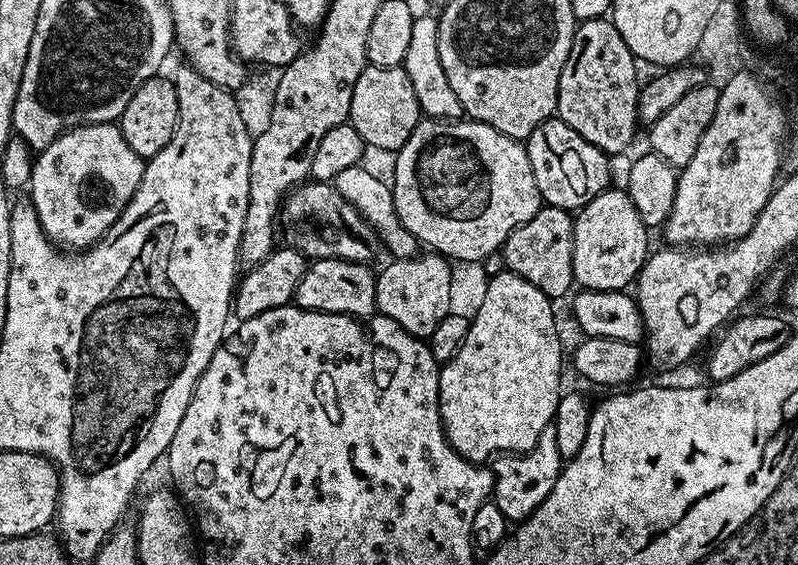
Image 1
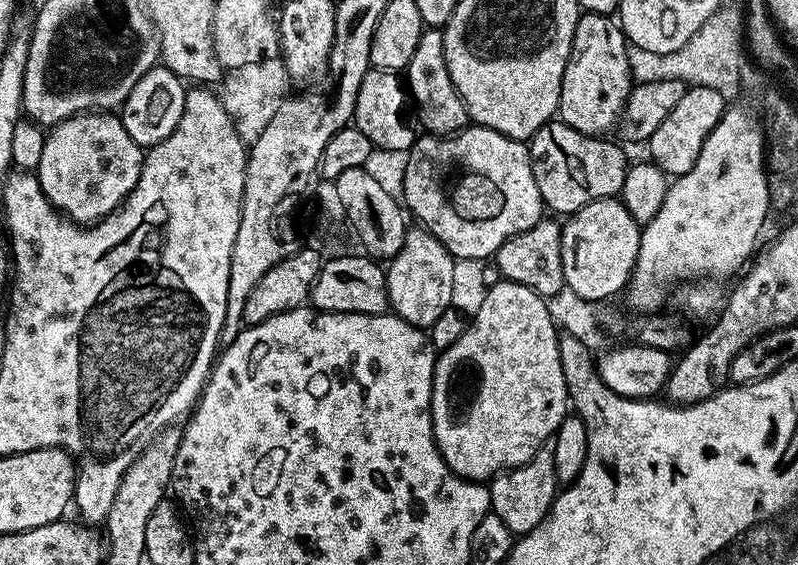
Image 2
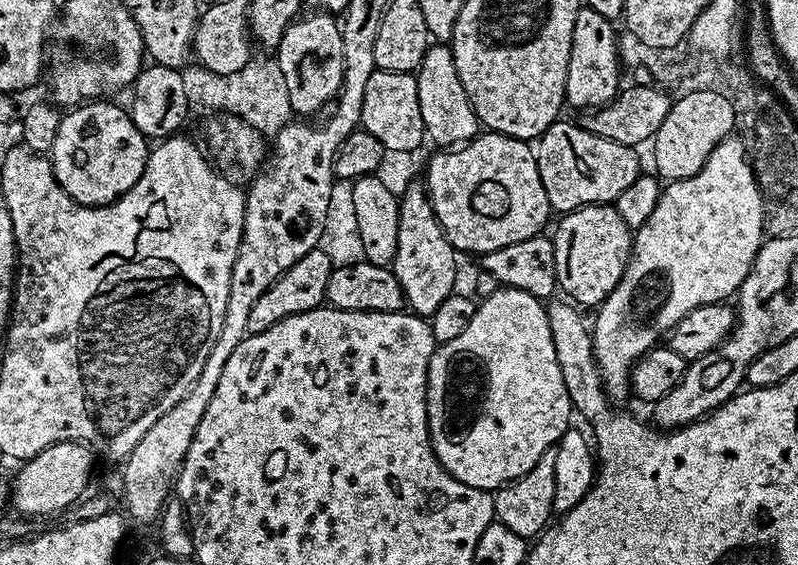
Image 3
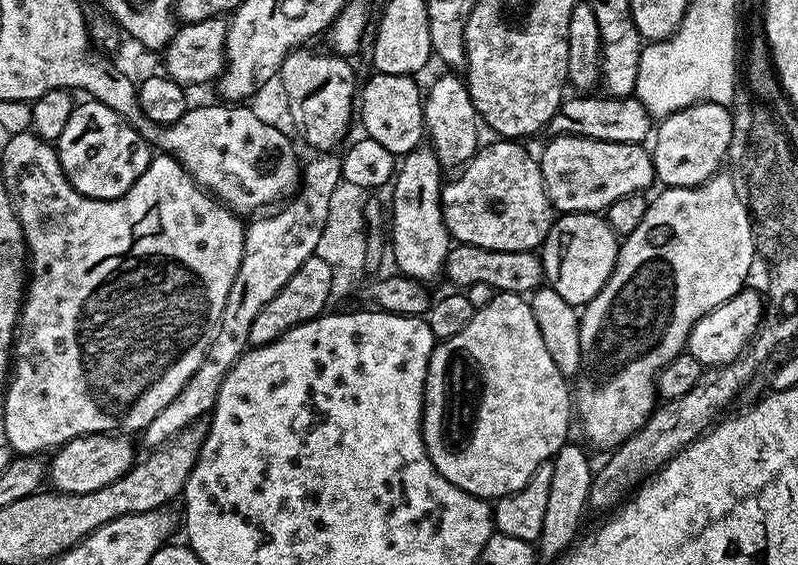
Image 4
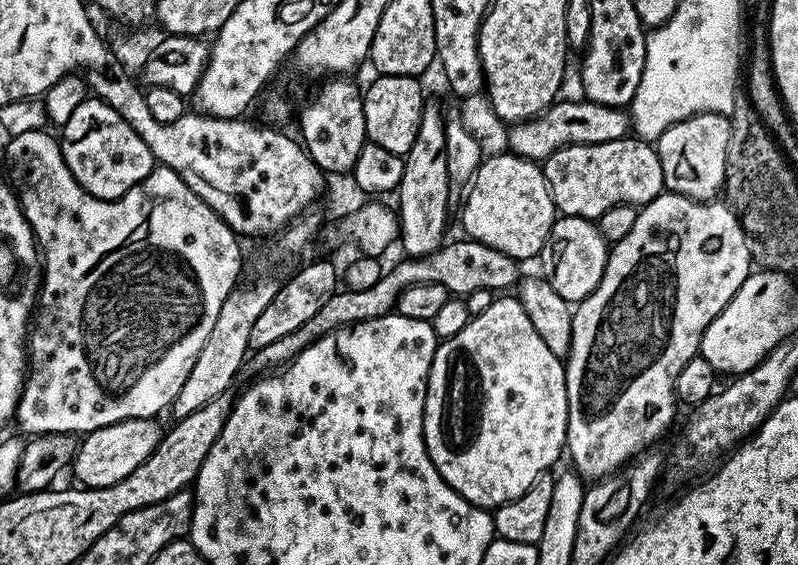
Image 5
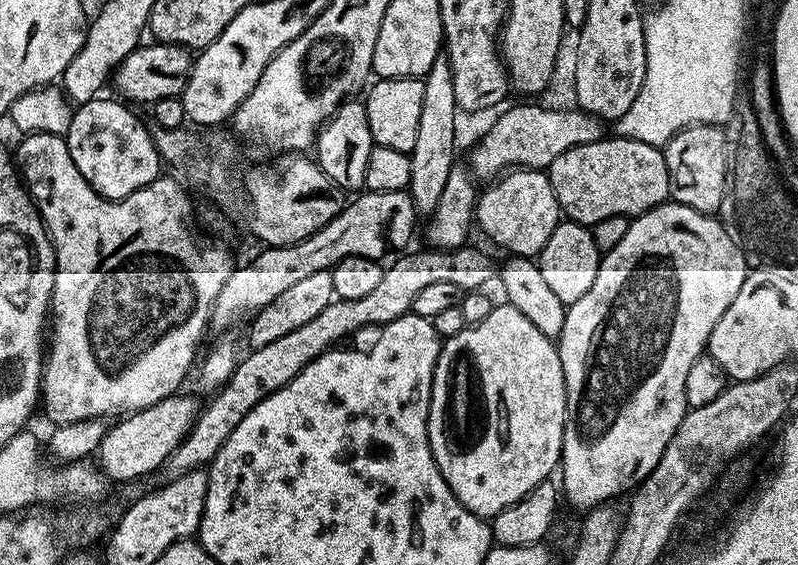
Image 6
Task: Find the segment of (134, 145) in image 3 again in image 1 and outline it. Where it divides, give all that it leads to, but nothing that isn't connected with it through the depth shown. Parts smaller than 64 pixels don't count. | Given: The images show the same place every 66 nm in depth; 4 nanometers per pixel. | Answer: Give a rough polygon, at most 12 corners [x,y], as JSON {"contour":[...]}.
{"contour":[[84,124],[35,157],[48,239],[83,250],[114,226],[145,157]]}

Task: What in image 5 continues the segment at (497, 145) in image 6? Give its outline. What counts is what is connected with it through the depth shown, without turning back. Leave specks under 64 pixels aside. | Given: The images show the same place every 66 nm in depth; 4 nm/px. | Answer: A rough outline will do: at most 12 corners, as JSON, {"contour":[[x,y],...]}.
{"contour":[[558,100],[509,129],[509,149],[542,162],[567,144],[625,139],[629,115]]}

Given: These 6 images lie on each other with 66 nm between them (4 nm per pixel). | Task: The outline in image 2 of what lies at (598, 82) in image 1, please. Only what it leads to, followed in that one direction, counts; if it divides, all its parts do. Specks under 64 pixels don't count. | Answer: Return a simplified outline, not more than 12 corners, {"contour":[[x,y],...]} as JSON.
{"contour":[[584,12],[558,116],[587,136],[621,123],[634,79],[611,15]]}

